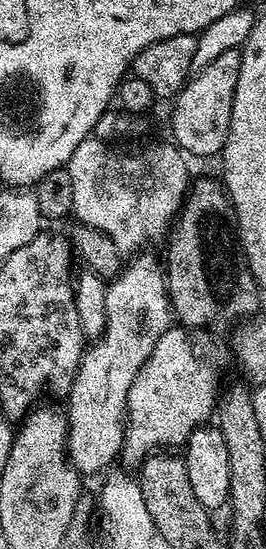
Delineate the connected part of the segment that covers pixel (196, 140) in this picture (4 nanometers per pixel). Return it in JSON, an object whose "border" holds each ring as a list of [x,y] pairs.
{"border":[[[228,49],[221,57],[216,57],[212,65],[194,71],[181,91],[174,96],[170,111],[170,131],[173,142],[187,156],[199,155],[206,159],[209,155],[221,156],[224,141],[228,141],[228,125],[232,121],[232,101],[236,97],[236,80],[240,78],[239,49]]]}

